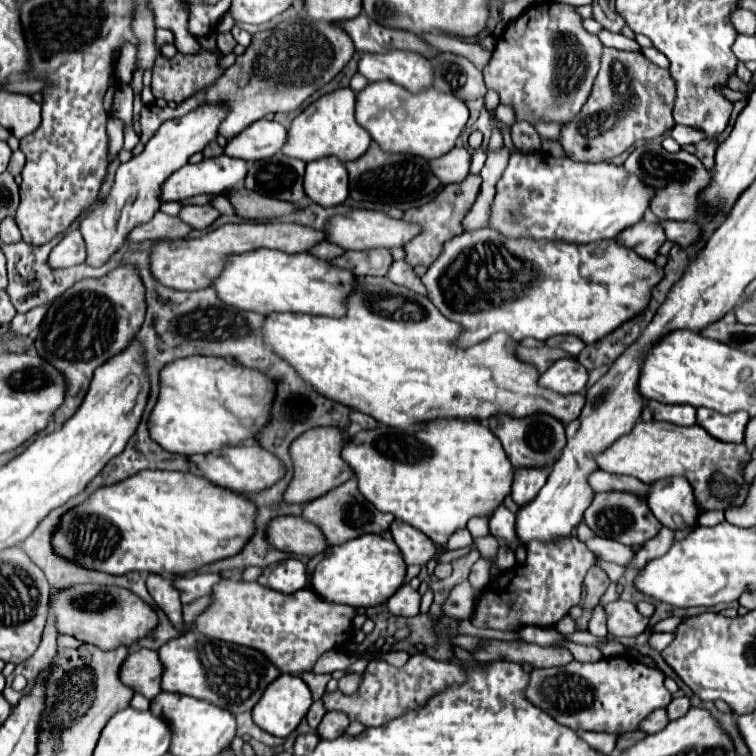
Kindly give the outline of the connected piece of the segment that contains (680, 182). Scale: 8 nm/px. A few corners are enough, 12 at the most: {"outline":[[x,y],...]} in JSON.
{"outline":[[634,147],[624,169],[654,189],[660,219],[696,219],[710,173],[696,155]]}

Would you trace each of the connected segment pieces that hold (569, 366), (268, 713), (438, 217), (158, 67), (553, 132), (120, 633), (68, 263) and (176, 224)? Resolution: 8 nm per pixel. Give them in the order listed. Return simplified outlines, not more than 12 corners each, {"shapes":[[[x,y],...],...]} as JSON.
{"shapes":[[[558,359],[538,383],[560,395],[586,389],[588,371]],[[280,675],[252,709],[276,737],[296,731],[312,705],[308,685]],[[480,177],[444,185],[434,201],[404,221],[420,235],[404,245],[408,265],[428,267],[462,233]],[[216,37],[202,51],[158,57],[152,93],[182,103],[214,83],[222,69],[212,53]],[[536,121],[540,137],[558,139],[560,125],[548,121]],[[54,591],[58,633],[104,651],[134,645],[158,617],[132,591]],[[78,229],[68,231],[50,253],[52,267],[86,261],[86,243]],[[162,211],[128,233],[128,243],[182,239],[190,227]]]}

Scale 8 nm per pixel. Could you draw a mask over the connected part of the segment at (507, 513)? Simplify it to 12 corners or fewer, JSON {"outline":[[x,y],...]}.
{"outline":[[500,505],[490,517],[490,533],[516,543],[514,513]]}

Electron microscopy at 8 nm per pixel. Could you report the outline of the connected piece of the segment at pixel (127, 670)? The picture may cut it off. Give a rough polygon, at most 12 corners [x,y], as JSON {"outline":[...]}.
{"outline":[[138,649],[120,667],[124,685],[152,701],[162,691],[162,661]]}

